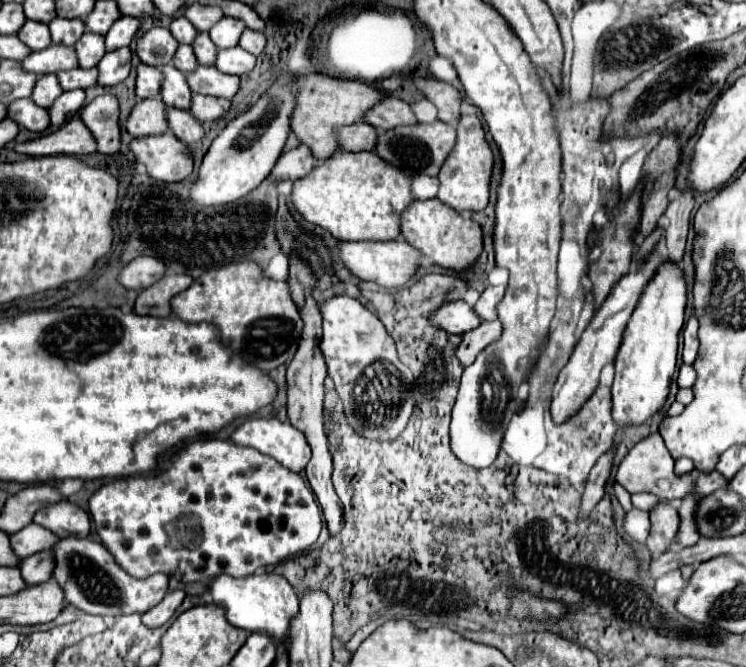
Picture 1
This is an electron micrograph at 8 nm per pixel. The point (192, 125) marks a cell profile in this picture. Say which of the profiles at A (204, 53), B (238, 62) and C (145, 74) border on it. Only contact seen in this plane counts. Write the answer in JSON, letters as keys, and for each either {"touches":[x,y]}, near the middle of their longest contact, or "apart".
{"A":"apart","B":"apart","C":"apart"}

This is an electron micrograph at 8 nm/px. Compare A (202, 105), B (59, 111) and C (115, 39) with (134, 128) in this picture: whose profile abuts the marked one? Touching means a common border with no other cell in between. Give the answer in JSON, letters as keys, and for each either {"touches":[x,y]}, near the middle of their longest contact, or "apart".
{"A":"apart","B":"apart","C":"apart"}

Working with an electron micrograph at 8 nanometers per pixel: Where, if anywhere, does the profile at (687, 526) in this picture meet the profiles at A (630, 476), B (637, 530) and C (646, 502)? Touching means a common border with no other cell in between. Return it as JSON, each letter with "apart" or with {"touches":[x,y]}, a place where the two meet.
{"A":{"touches":[689,495]},"B":"apart","C":"apart"}

